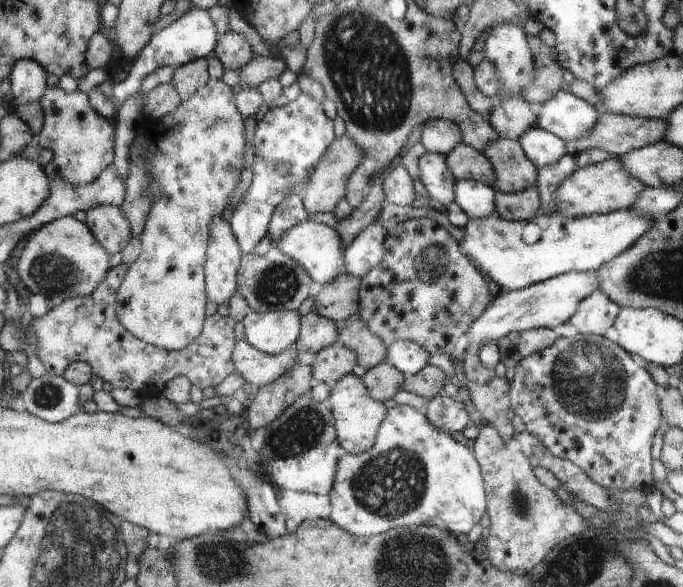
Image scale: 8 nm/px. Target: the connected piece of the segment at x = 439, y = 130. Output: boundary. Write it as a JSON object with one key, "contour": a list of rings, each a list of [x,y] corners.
{"contour":[[[432,119],[424,123],[421,143],[428,153],[450,154],[463,140],[463,131],[450,120]]]}

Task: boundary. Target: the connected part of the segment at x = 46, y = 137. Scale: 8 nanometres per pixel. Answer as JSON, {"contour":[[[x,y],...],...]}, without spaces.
{"contour":[[[50,87],[41,102],[45,110],[45,127],[38,136],[38,143],[54,152],[53,160],[45,167],[48,176],[82,186],[96,182],[116,162],[115,125],[92,106],[89,93],[77,90],[68,94],[60,87]]]}

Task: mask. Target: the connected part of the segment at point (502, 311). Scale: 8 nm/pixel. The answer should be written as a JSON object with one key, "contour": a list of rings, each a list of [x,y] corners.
{"contour":[[[586,270],[586,272],[572,271],[566,274],[555,276],[547,281],[535,285],[527,286],[522,290],[502,292],[492,307],[487,310],[474,324],[468,329],[466,340],[469,345],[484,342],[496,342],[510,332],[524,333],[535,328],[556,328],[566,324],[576,314],[576,309],[582,304],[584,298],[588,298],[594,291],[600,288],[600,278],[596,270]]]}

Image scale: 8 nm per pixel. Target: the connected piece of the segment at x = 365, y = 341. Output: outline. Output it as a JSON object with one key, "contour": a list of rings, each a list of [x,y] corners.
{"contour":[[[350,316],[339,330],[338,342],[356,352],[358,365],[371,369],[386,360],[384,342],[368,330],[360,316]]]}

